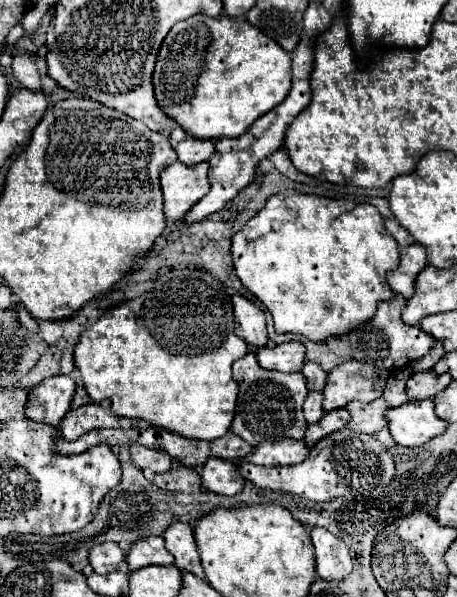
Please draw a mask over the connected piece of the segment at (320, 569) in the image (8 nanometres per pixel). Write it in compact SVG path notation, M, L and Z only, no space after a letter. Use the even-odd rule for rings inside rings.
M312 528L310 538L316 548L316 572L322 580L344 580L352 572L348 546L324 528Z

